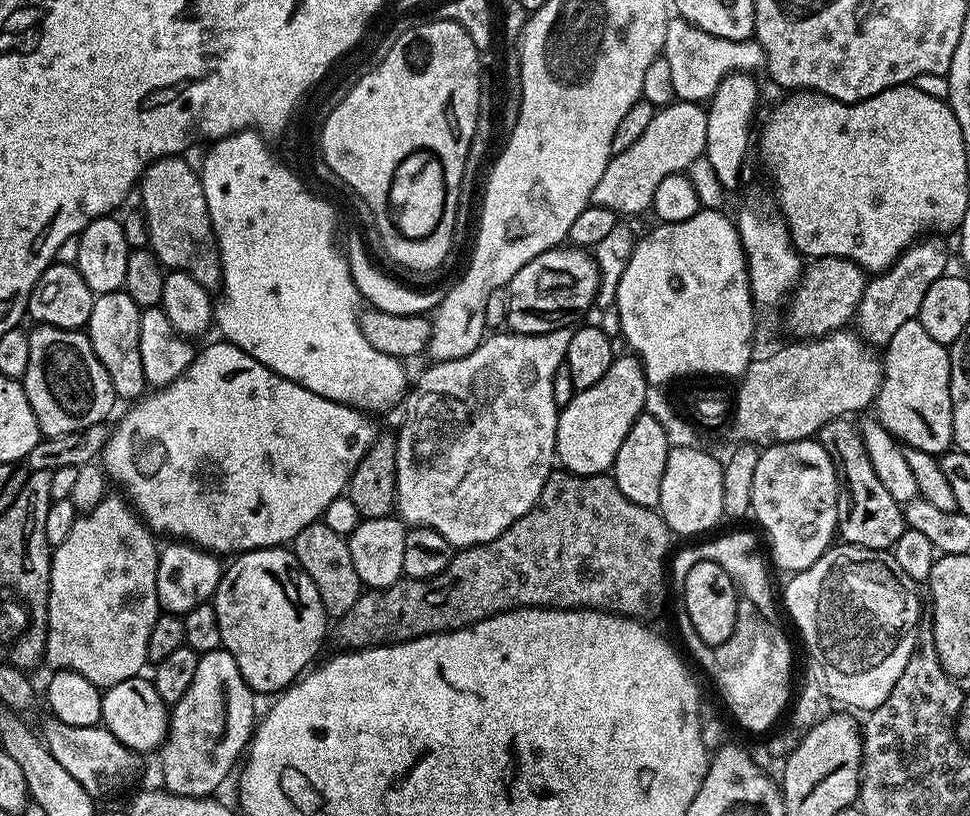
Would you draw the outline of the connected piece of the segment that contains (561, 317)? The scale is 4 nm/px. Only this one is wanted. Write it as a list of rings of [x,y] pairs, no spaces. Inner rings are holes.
[[[561,246],[538,254],[534,262],[526,262],[508,284],[507,327],[522,334],[553,332],[555,328],[575,321],[576,312],[595,305],[600,278],[596,261],[583,248]]]

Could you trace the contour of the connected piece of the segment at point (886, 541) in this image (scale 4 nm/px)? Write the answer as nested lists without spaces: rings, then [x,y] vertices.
[[[841,418],[831,420],[821,426],[818,439],[826,454],[830,454],[832,464],[836,468],[838,480],[838,518],[836,526],[838,536],[845,544],[857,544],[863,548],[879,548],[881,550],[891,550],[896,547],[898,538],[902,538],[904,529],[904,510],[902,505],[894,498],[890,498],[886,486],[882,486],[878,474],[874,474],[874,466],[870,463],[870,454],[862,442],[862,434],[855,423],[851,424],[851,419]]]

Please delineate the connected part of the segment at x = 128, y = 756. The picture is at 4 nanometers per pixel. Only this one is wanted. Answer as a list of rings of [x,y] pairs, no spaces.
[[[48,718],[42,739],[48,745],[48,752],[70,773],[70,778],[76,779],[94,798],[112,796],[130,787],[140,776],[141,753],[132,752],[103,726],[66,726],[66,722]]]

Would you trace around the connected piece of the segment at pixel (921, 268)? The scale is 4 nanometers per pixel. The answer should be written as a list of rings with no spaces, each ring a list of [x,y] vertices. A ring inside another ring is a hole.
[[[924,238],[912,244],[900,254],[885,272],[873,275],[865,283],[862,302],[856,307],[856,315],[854,317],[855,331],[865,344],[869,346],[886,346],[890,342],[890,338],[894,338],[894,333],[901,328],[902,322],[910,322],[919,317],[922,298],[926,298],[926,290],[930,290],[930,286],[934,286],[934,282],[938,282],[938,278],[949,271],[948,252],[936,240],[939,239]]]

